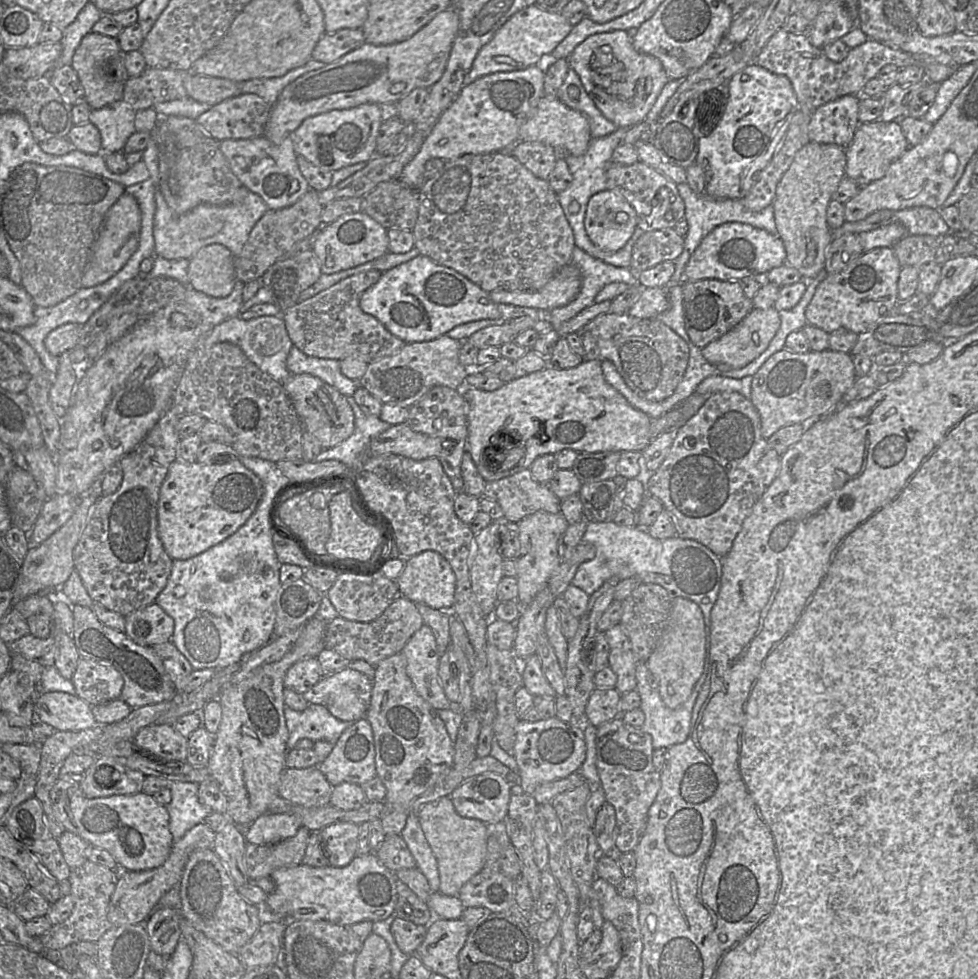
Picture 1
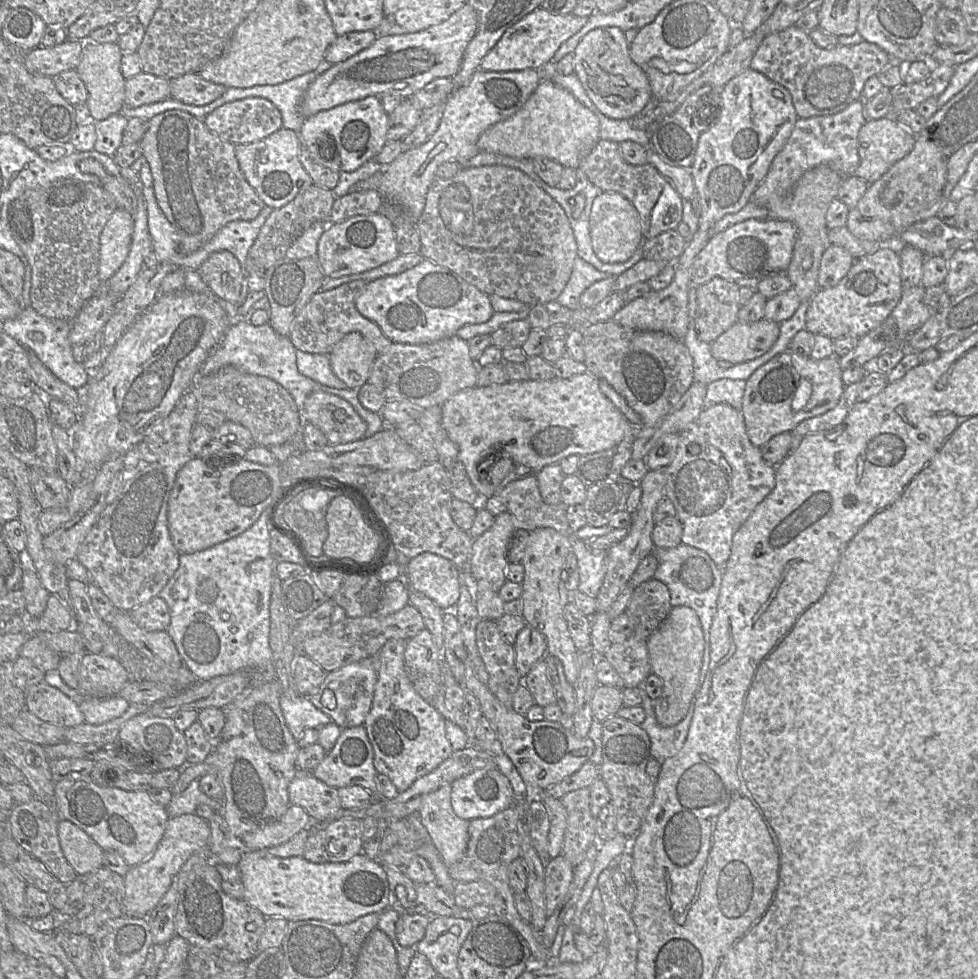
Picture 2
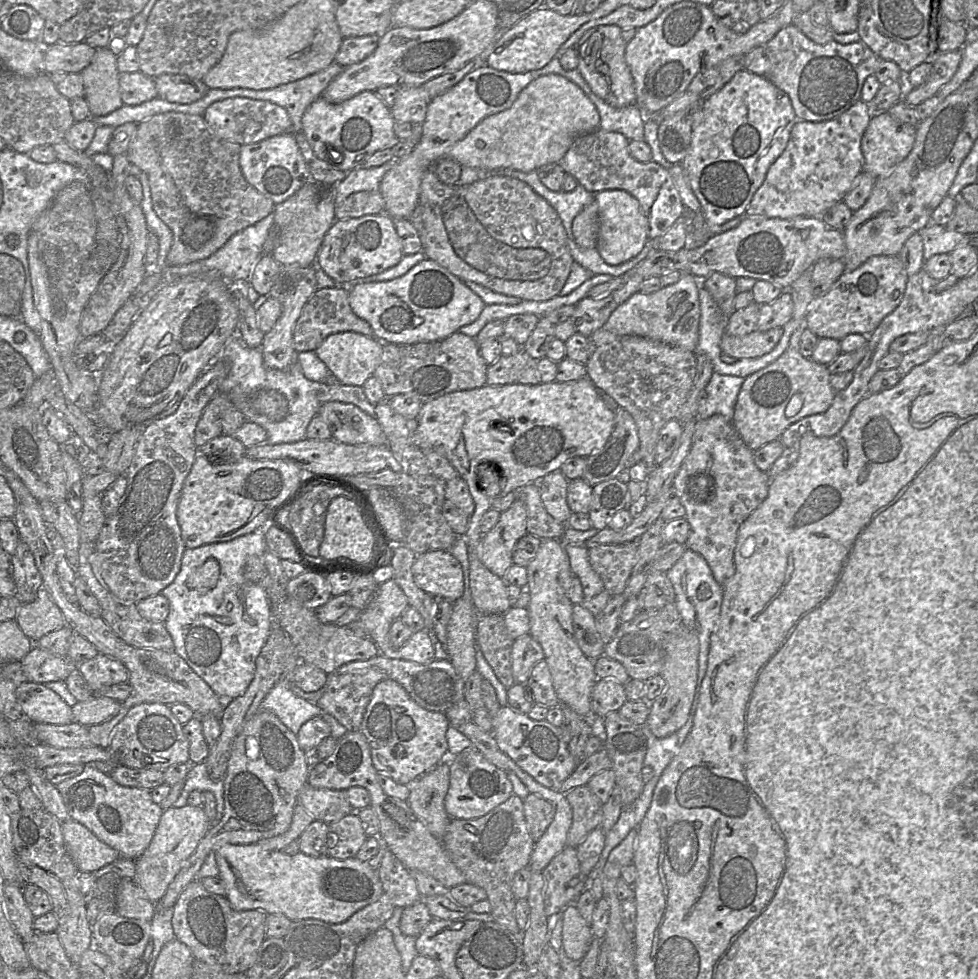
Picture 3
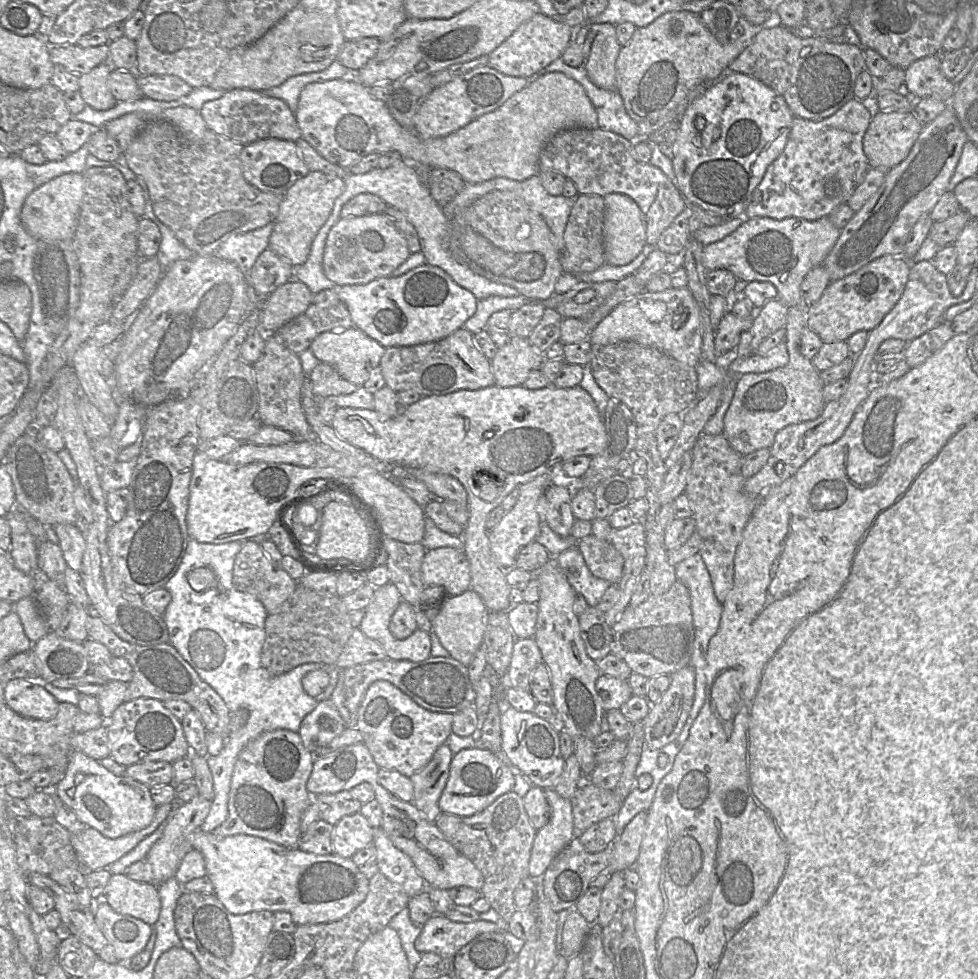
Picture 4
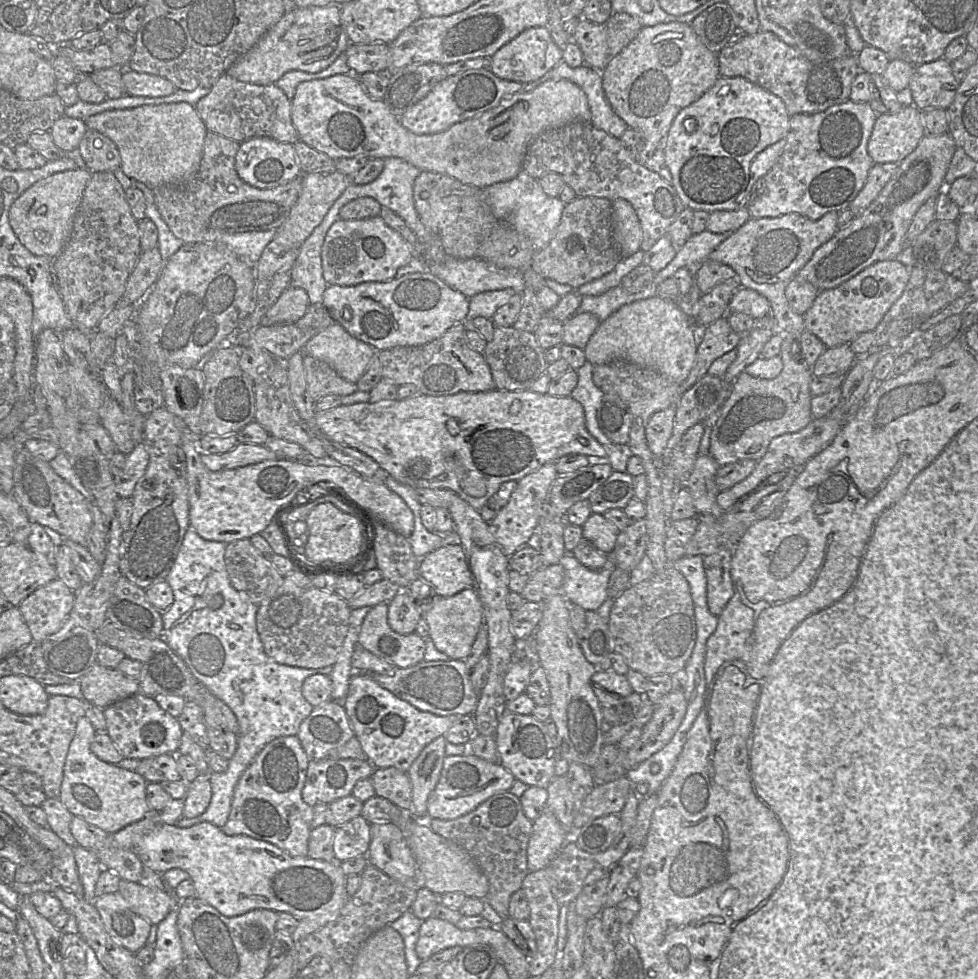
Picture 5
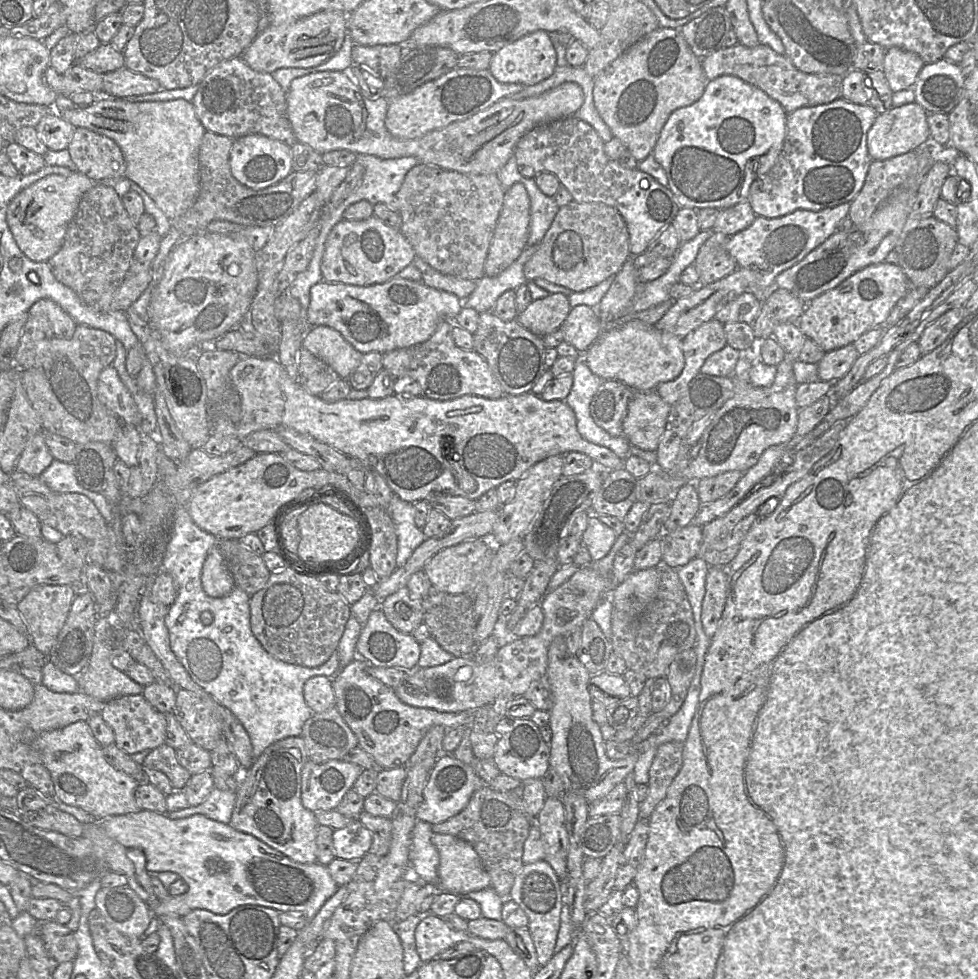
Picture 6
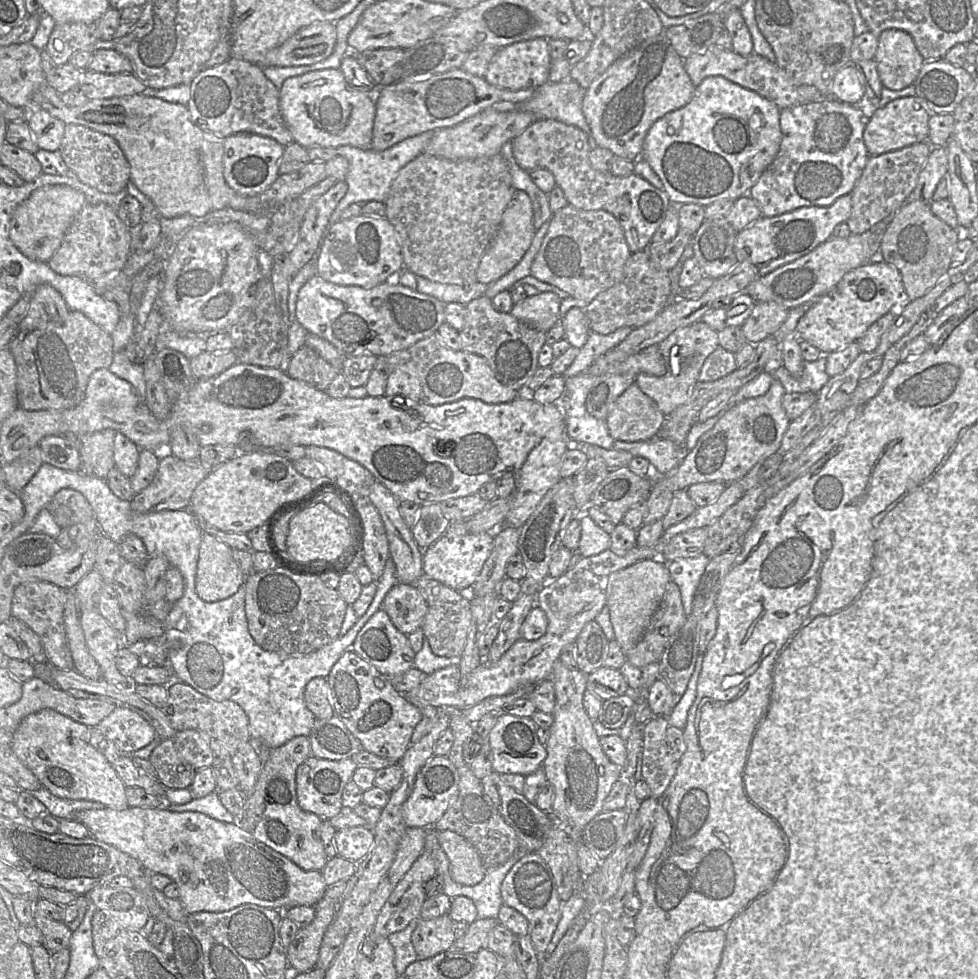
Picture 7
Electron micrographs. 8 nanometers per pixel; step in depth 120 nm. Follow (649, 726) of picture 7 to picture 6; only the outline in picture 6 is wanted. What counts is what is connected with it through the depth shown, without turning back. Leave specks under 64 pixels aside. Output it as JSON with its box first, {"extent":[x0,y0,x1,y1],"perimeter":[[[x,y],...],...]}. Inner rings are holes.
{"extent":[639,741,684,820],"perimeter":[[[671,741],[661,744],[649,769],[648,794],[639,804],[639,818],[648,820],[656,806],[665,797],[678,774],[683,760],[684,743]]]}

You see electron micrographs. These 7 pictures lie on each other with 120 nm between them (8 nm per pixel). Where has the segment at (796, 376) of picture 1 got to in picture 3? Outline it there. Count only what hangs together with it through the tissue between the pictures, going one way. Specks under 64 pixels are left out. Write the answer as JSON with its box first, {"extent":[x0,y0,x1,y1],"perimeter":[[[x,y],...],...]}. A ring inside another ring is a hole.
{"extent":[732,326,836,451],"perimeter":[[[800,326],[792,334],[786,351],[772,364],[745,378],[739,391],[732,423],[738,434],[752,451],[779,439],[782,433],[799,420],[826,412],[836,395],[830,384],[828,365],[814,362],[800,353],[801,335],[806,329]],[[795,394],[803,398],[803,406],[793,417],[785,416],[785,408]]]}

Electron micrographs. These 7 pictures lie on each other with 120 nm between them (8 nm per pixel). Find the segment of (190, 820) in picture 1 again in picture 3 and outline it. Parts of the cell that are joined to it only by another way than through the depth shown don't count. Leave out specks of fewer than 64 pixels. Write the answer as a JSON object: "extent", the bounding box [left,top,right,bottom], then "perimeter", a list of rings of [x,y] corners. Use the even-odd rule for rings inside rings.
{"extent":[173,762,224,822],"perimeter":[[[204,762],[193,764],[185,778],[184,788],[174,802],[173,807],[179,808],[188,804],[188,797],[192,791],[210,791],[216,800],[216,822],[219,822],[224,813],[224,780],[213,781],[210,779]]]}

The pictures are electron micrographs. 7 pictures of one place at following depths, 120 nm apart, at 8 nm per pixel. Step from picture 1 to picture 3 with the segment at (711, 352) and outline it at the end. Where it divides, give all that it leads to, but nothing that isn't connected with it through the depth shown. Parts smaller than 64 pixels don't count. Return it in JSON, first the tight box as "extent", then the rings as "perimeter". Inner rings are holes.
{"extent":[720,328,783,359],"perimeter":[[[773,328],[765,332],[753,331],[743,336],[724,334],[720,349],[722,354],[740,359],[759,358],[768,354],[783,335],[783,328]]]}

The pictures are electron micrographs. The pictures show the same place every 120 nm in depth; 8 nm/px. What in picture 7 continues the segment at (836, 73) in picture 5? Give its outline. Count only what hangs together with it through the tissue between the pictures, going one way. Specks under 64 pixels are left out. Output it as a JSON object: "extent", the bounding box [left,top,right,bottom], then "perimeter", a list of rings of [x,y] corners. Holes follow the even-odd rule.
{"extent":[684,46,826,110],"perimeter":[[[712,46],[703,53],[694,54],[684,59],[684,68],[695,87],[698,87],[707,77],[722,76],[733,83],[756,92],[776,104],[781,110],[813,102],[821,102],[826,99],[825,94],[816,87],[795,83],[791,75],[780,68],[776,62],[771,62],[755,53],[741,56],[733,50]]]}

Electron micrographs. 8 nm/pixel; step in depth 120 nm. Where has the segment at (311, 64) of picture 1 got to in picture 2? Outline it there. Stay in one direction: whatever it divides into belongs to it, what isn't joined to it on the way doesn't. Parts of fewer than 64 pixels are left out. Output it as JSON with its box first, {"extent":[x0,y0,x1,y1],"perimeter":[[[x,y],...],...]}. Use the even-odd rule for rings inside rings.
{"extent":[243,59,332,133],"perimeter":[[[323,59],[317,68],[311,72],[281,84],[243,88],[244,95],[255,95],[255,97],[269,100],[280,111],[283,128],[299,133],[305,120],[300,113],[303,97],[311,83],[331,67],[332,64]]]}

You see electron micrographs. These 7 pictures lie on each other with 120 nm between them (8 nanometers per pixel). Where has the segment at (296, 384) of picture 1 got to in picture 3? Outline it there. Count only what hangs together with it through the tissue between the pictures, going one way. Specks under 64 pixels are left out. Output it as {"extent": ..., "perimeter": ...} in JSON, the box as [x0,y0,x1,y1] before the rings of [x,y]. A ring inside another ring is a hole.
{"extent":[318,401,386,445],"perimeter":[[[329,401],[323,403],[318,414],[327,424],[331,438],[350,445],[386,445],[386,436],[375,416],[370,416],[352,403]]]}

